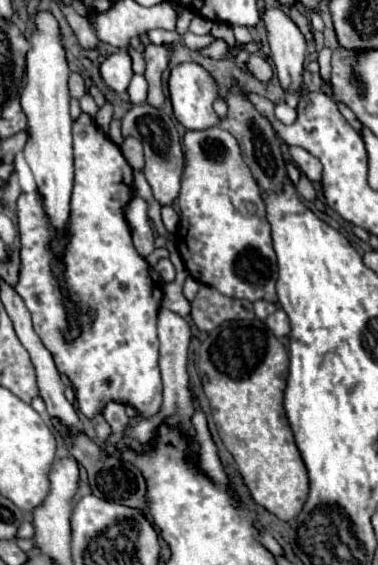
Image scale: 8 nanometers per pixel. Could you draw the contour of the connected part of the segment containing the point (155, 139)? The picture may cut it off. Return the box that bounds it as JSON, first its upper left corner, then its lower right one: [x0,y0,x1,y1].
[123,104,183,206]

